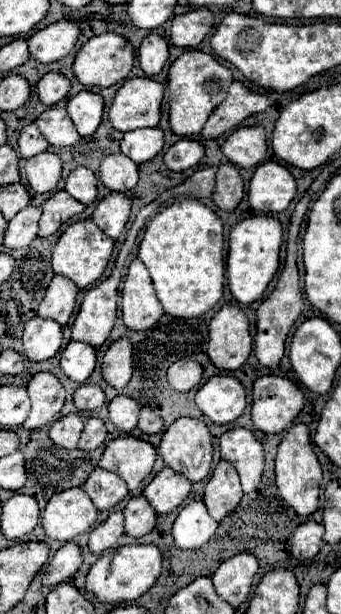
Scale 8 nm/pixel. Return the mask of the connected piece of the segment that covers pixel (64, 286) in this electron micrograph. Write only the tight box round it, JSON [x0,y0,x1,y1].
[38,275,78,325]

